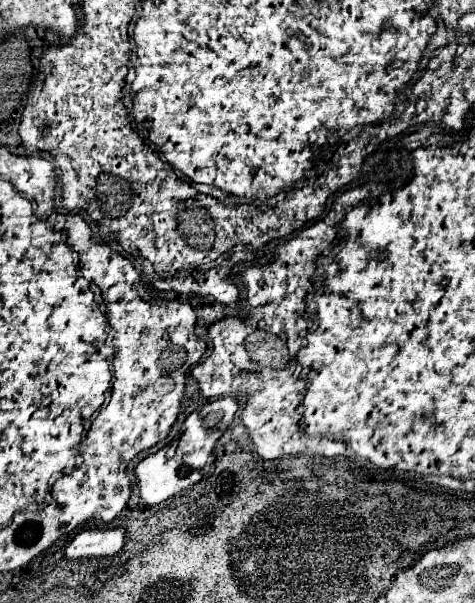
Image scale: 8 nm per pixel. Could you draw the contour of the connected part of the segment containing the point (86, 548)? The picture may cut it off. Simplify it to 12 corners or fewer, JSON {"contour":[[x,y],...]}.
{"contour":[[125,527],[85,529],[65,549],[69,559],[115,555]]}

